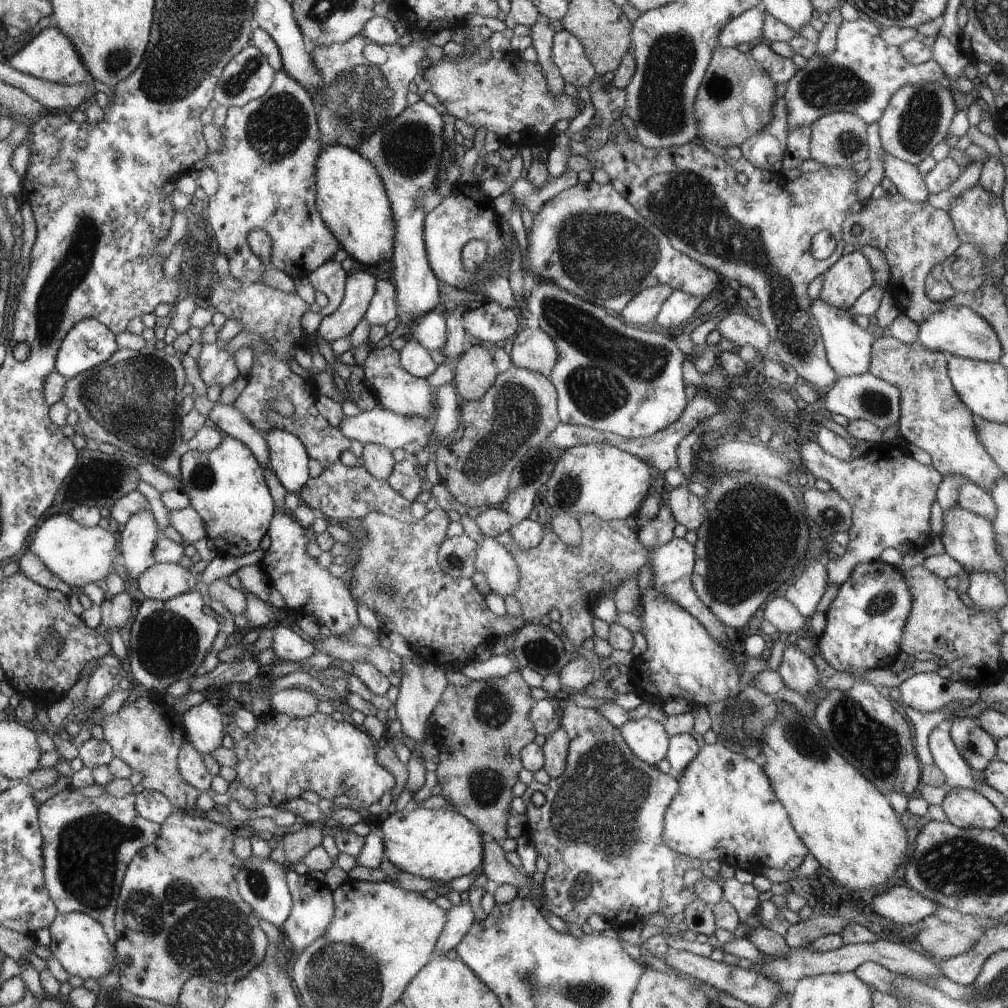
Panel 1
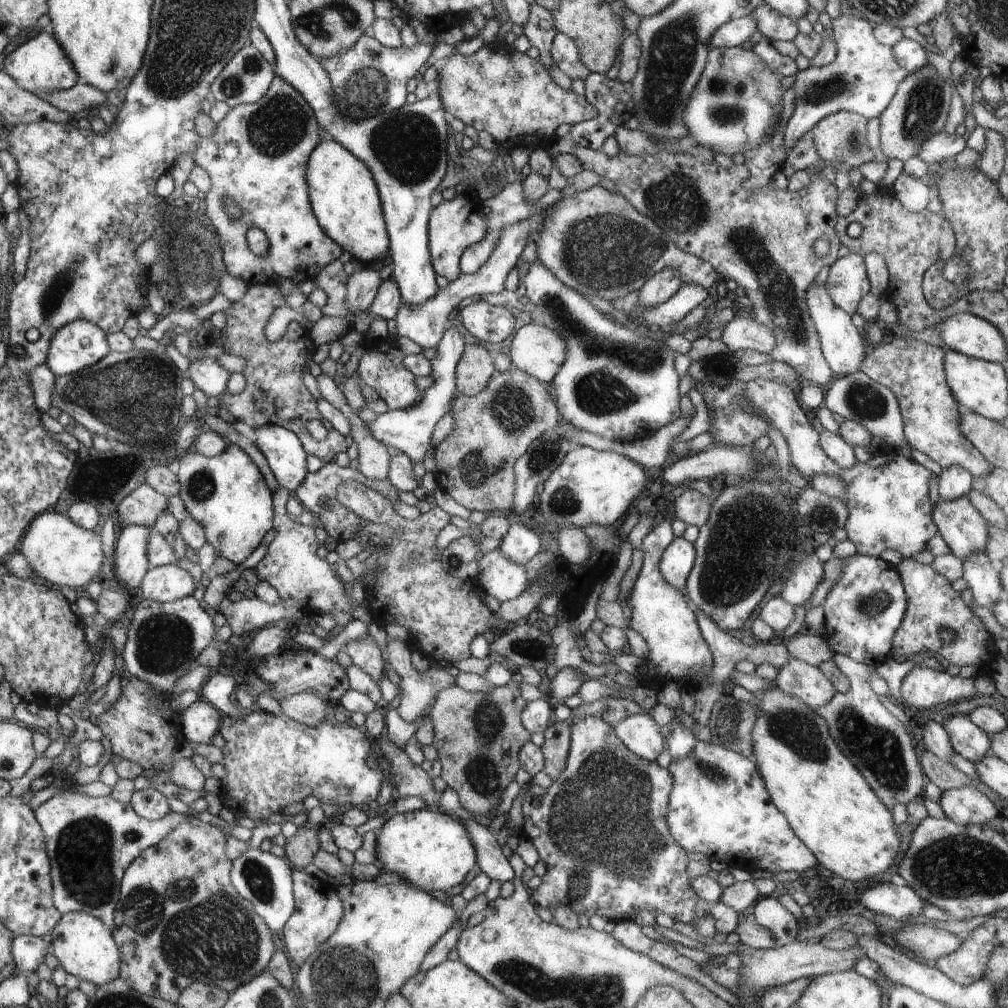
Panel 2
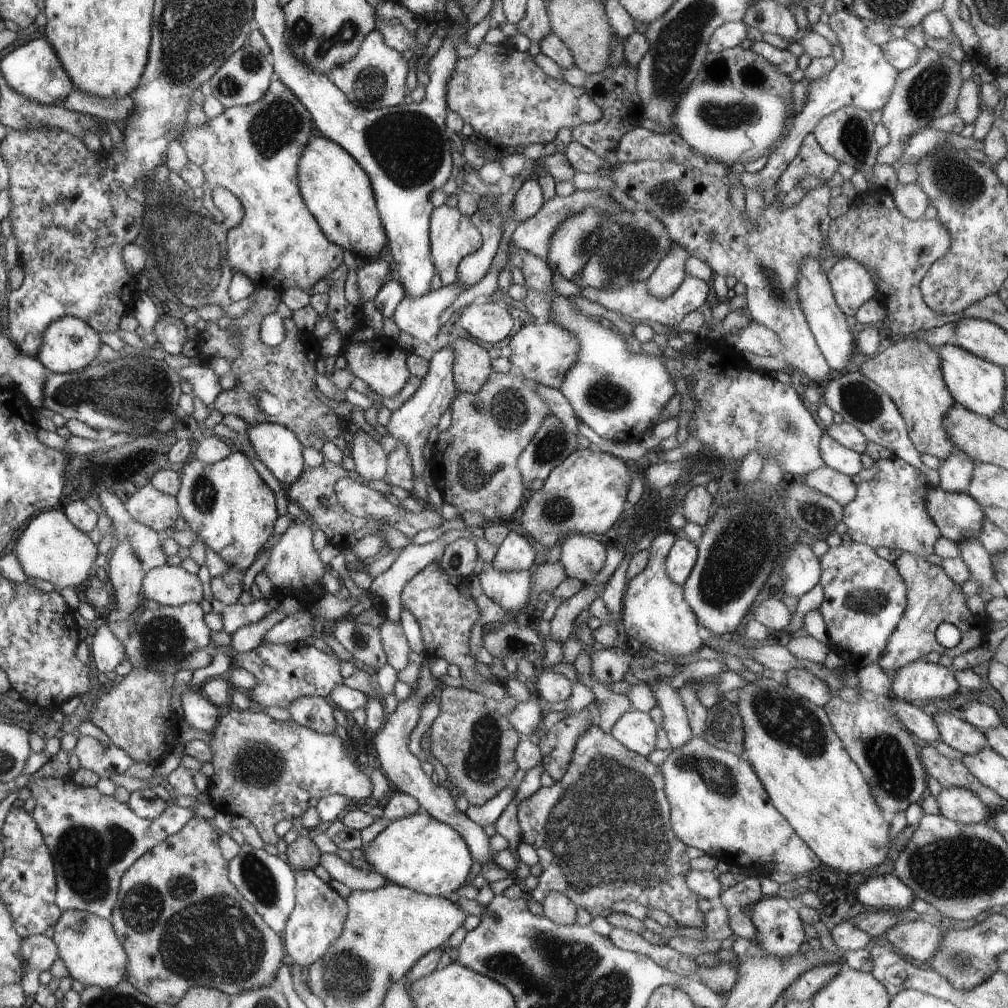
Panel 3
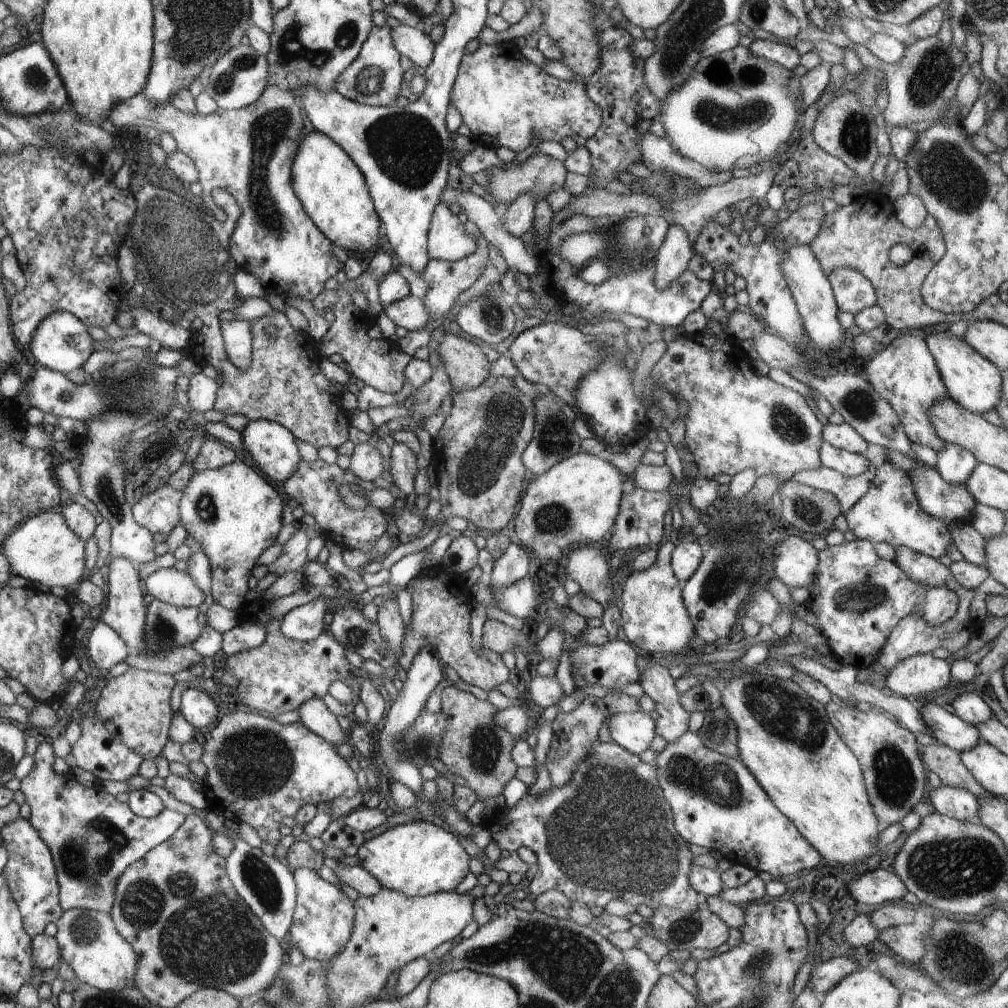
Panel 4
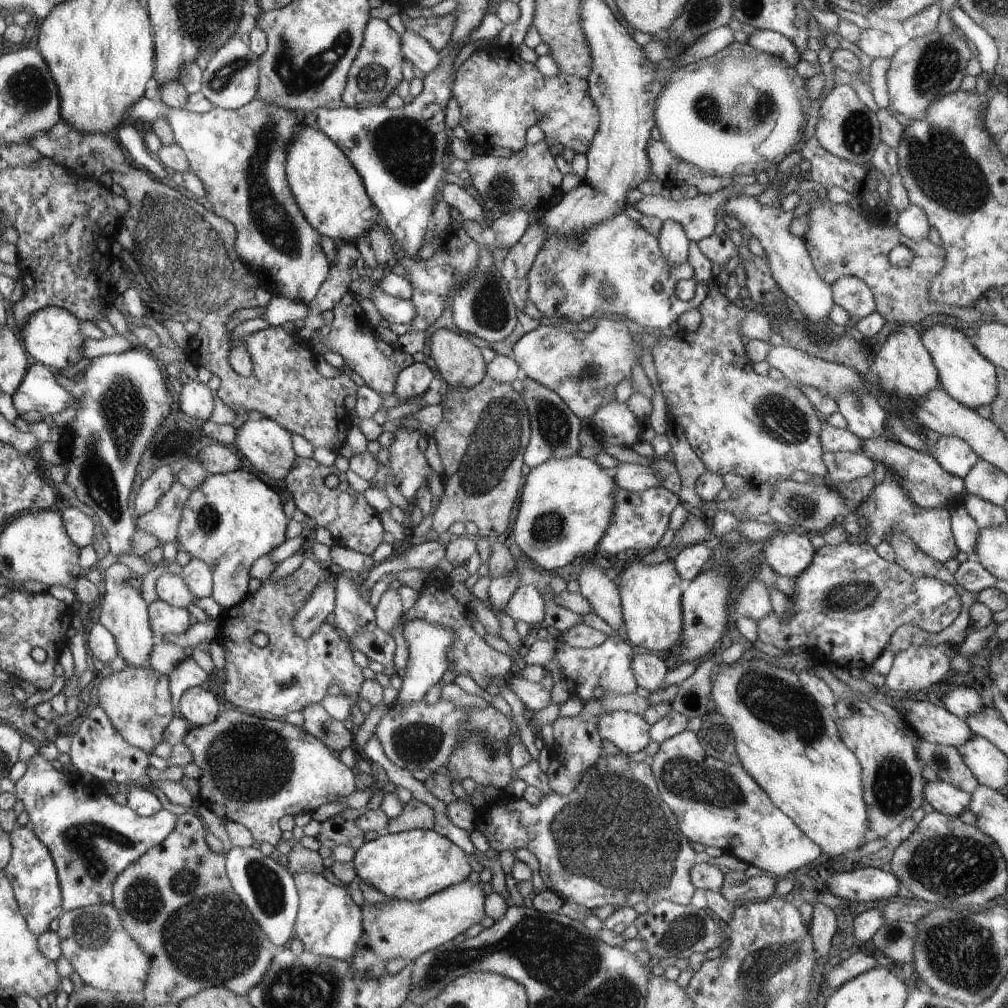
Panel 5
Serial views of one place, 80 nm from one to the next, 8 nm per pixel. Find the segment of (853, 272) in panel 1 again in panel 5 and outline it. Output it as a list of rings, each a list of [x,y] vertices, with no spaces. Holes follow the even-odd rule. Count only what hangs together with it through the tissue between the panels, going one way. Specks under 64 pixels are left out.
[[[842,277],[831,286],[831,289],[834,302],[849,314],[845,330],[853,332],[855,323],[876,312],[872,291],[859,278]]]

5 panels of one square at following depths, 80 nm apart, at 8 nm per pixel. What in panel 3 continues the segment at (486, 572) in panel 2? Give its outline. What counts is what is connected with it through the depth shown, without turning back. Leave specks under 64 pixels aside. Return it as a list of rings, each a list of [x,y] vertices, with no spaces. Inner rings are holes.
[[[491,562],[483,564],[483,570],[481,574],[477,576],[480,580],[480,586],[484,594],[499,604],[505,611],[510,613],[522,613],[524,608],[529,602],[531,596],[532,579],[529,570],[524,571],[512,571],[512,572],[500,572],[496,571]]]

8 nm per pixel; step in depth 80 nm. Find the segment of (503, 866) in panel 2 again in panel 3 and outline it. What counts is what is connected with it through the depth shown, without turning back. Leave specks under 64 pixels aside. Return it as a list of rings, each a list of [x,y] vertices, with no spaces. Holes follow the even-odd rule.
[[[422,655],[418,658],[420,663],[420,673],[416,686],[412,685],[410,695],[402,701],[398,701],[397,708],[394,713],[388,714],[388,717],[379,728],[376,736],[374,736],[374,748],[376,749],[376,756],[380,760],[384,774],[389,781],[393,790],[398,792],[405,792],[413,796],[418,802],[421,809],[426,809],[428,815],[441,821],[445,825],[450,825],[457,829],[462,836],[465,837],[466,844],[469,851],[473,855],[474,860],[481,863],[493,860],[493,854],[490,851],[490,839],[481,826],[476,824],[466,814],[456,807],[456,798],[450,796],[451,788],[446,788],[440,784],[432,783],[424,771],[422,771],[422,758],[413,755],[408,749],[408,743],[412,730],[416,728],[418,720],[421,717],[421,708],[425,701],[431,696],[432,690],[439,685],[439,680],[432,675],[430,671],[430,659],[432,658]]]

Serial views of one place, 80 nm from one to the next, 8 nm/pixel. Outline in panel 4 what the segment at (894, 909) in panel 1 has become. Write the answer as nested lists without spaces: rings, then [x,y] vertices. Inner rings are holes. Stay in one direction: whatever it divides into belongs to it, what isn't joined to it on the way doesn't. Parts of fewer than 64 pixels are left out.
[[[885,869],[868,871],[851,880],[847,888],[862,904],[884,904],[903,898],[908,891],[900,878]]]

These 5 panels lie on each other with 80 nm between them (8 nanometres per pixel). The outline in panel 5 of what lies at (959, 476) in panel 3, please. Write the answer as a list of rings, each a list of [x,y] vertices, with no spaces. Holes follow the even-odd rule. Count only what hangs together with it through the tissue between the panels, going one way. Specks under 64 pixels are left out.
[[[940,435],[932,447],[932,452],[944,470],[962,478],[980,459],[965,440],[952,435]]]

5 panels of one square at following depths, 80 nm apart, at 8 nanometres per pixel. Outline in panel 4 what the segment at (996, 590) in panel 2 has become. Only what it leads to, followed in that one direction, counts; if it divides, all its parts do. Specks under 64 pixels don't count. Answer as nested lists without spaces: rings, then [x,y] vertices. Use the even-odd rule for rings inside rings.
[[[952,523],[951,535],[954,546],[966,561],[985,567],[985,538],[972,523]]]

